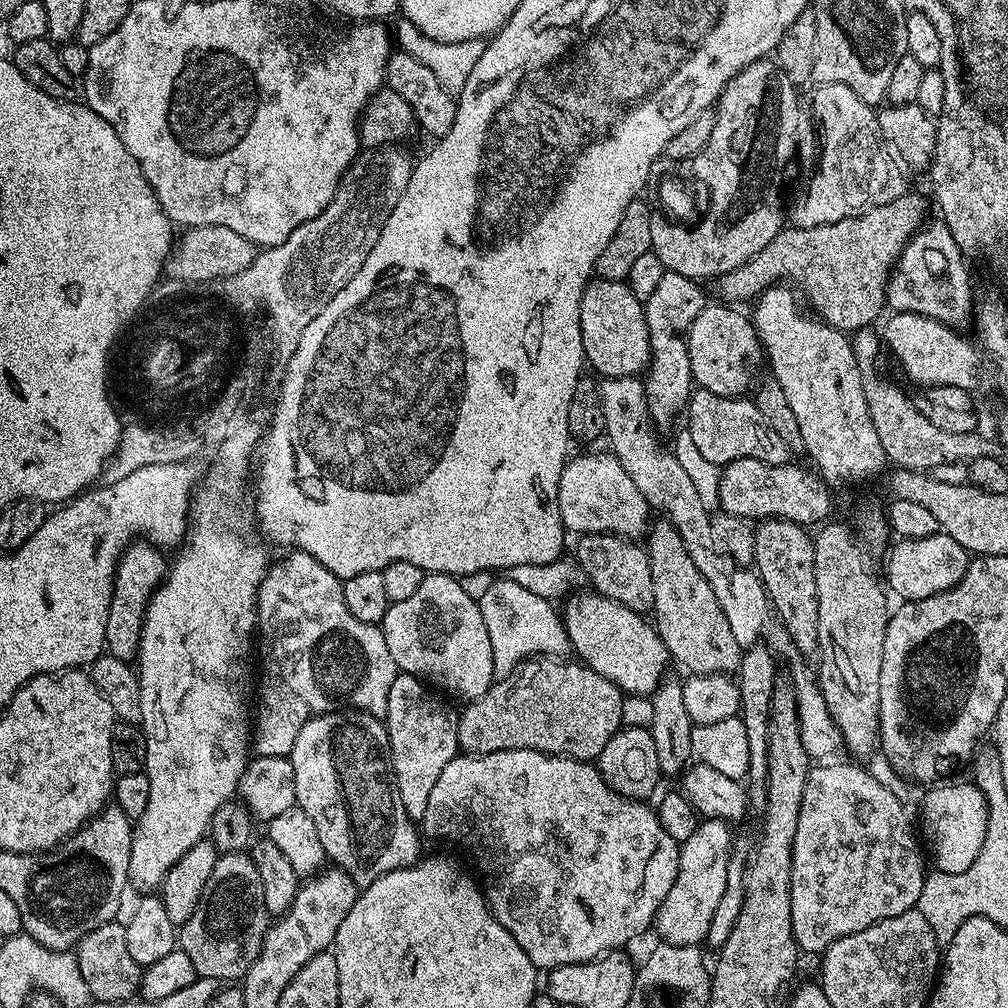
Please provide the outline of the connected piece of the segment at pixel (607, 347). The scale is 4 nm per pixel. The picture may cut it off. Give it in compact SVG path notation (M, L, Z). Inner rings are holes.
M593 279L582 294L580 325L584 359L594 371L607 378L615 378L636 376L649 367L652 351L644 306L629 290L627 283Z

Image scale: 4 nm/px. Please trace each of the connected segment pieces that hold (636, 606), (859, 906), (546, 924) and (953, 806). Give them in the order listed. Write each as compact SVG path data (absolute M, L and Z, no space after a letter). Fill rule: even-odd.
M589 532L581 535L574 557L588 575L588 583L599 595L610 598L630 610L644 614L651 609L654 582L650 574L648 553L635 539L614 536L610 532Z
M824 762L821 768L813 767L811 771L809 771L808 777L806 778L806 786L804 787L804 793L802 794L802 804L800 806L800 813L798 814L798 828L794 830L794 842L792 846L792 869L790 870L790 922L792 923L792 933L794 934L794 938L796 939L797 949L801 953L804 952L816 952L815 954L823 954L827 948L830 947L834 942L838 942L840 938L846 938L850 934L858 934L858 930L866 930L866 926L874 926L874 922L882 922L886 918L894 918L898 914L902 914L903 912L911 912L913 909L917 907L920 903L920 895L922 894L922 886L924 885L924 878L926 875L926 869L924 869L924 858L926 862L926 856L923 852L920 853L920 848L922 849L921 841L918 839L916 841L916 836L912 833L912 824L908 821L908 812L904 809L904 804L899 800L898 797L895 796L894 793L891 792L890 789L887 788L886 785L883 784L882 781L879 780L876 776L871 776L870 773L867 772L864 768L859 768L859 763L856 762L848 762L852 764L832 764L836 762Z
M529 748L522 750L502 750L481 756L457 754L450 762L446 762L442 774L438 774L438 782L434 782L434 790L430 790L430 798L426 802L426 814L422 821L422 832L425 837L433 836L436 840L449 840L457 844L464 852L469 852L476 859L476 868L484 875L482 891L488 908L510 930L514 942L526 950L526 958L537 970L551 970L567 964L584 964L594 960L606 952L623 949L639 932L649 931L655 921L658 906L662 906L662 898L670 892L677 874L680 845L666 830L662 830L662 822L658 822L655 807L642 800L631 800L618 794L602 778L595 763L586 760L573 760L570 756L548 756L545 752L535 752Z
M967 783L935 785L922 804L923 839L927 847L930 845L928 852L931 861L934 860L933 867L942 873L960 874L968 870L985 841L988 804L975 783Z

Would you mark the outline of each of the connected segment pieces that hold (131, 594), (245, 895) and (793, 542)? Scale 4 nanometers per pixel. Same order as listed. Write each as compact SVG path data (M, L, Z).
M133 542L124 550L120 557L120 565L116 567L116 582L112 592L110 614L106 620L106 638L104 639L107 651L120 660L131 661L140 651L140 635L144 629L144 612L148 608L148 601L152 593L160 587L166 575L166 560L160 554L157 545L147 542Z
M247 851L226 852L217 855L210 882L206 882L194 914L179 929L178 948L194 962L197 976L236 982L258 958L269 923L258 866Z
M763 519L753 531L752 560L756 562L757 577L768 592L769 603L775 613L777 610L793 644L802 655L815 657L819 653L815 543L806 532L803 525L791 520Z

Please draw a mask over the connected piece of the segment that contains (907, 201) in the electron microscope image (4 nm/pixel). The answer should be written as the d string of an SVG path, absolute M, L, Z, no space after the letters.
M909 190L904 195L894 198L894 202L886 206L871 208L869 212L863 212L861 216L842 218L842 222L830 222L809 228L785 226L747 264L719 277L719 299L740 306L743 305L743 300L755 301L768 288L779 285L781 282L791 282L803 293L806 300L806 295L808 295L807 303L811 311L819 319L825 320L831 328L837 328L839 332L845 334L855 334L861 328L875 325L874 322L879 318L880 311L885 311L886 308L888 278L892 275L904 247L925 223L924 215L928 212L928 204L930 208L929 197L925 196L919 196L915 190Z

